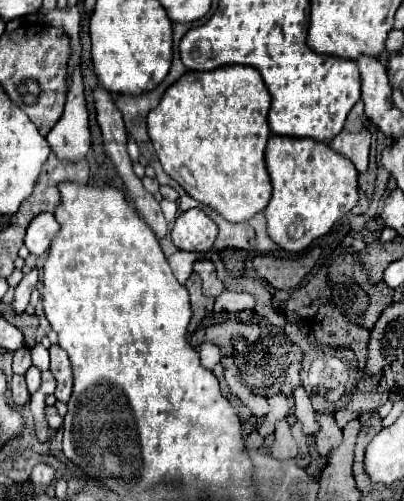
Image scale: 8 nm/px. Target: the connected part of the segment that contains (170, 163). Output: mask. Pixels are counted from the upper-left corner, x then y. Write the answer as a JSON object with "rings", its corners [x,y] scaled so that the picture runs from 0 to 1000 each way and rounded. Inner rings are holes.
{"rings":[[[557,130],[532,142],[463,142],[423,170],[399,206],[369,226],[364,257],[384,305],[418,353],[428,353],[478,397],[532,417],[567,445],[616,441],[671,401],[671,357],[656,337],[656,289],[671,273],[661,226],[671,190],[621,130]]]}

